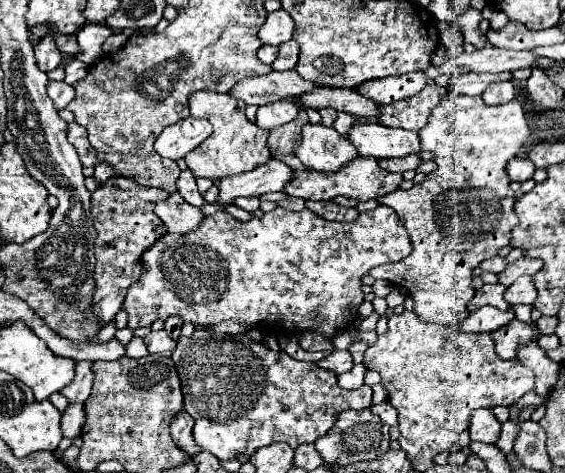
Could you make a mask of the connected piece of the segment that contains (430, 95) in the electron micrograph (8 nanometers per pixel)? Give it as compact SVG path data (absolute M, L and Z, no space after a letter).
M437 84L425 86L419 94L413 94L405 100L393 104L381 104L377 122L383 126L405 128L405 130L421 130L427 124L431 110L451 92L451 88L443 88Z

